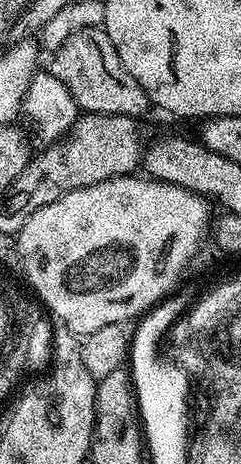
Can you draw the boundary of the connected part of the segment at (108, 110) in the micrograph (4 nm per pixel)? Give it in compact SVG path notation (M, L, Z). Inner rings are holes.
M104 32L72 34L59 49L52 51L50 58L53 59L47 66L48 73L54 74L67 88L67 92L71 92L78 111L140 119L141 114L151 110L151 103L143 88L135 76L123 68L119 52L115 52Z

